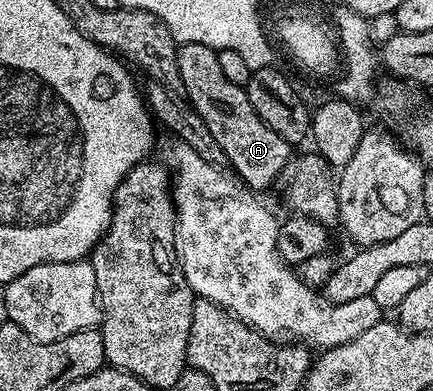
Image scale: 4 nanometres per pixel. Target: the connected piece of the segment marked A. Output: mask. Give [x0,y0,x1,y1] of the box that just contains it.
[177,42,294,192]

